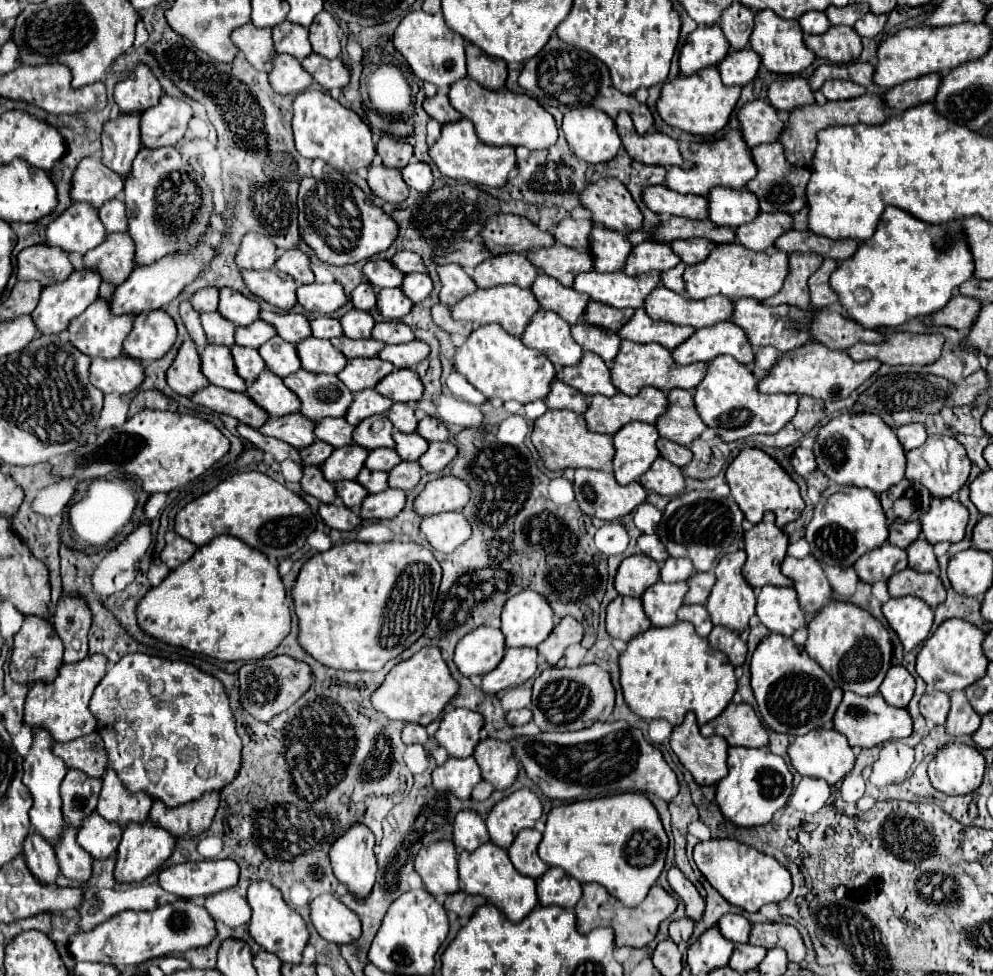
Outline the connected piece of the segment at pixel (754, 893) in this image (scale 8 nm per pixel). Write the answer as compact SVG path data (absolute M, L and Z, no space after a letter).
M730 838L700 842L694 848L694 862L716 892L720 892L730 904L746 912L758 912L768 902L782 902L792 892L790 872L780 866L778 860Z

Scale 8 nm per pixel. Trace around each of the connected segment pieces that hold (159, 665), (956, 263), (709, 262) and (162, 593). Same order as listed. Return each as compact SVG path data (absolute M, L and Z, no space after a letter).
M128 654L120 664L108 668L108 674L92 696L90 712L98 720L98 734L104 740L108 766L132 794L144 792L152 800L164 802L166 808L176 808L200 800L206 792L220 792L238 776L242 740L236 732L236 720L228 706L224 686L192 664L170 662L146 654Z
M888 206L880 216L872 238L860 242L856 254L844 260L844 264L838 264L838 268L832 272L830 288L838 294L838 300L850 320L858 322L864 328L880 330L880 328L896 328L906 320L928 316L944 308L944 304L948 304L956 288L970 276L972 276L972 254L964 244L964 232L960 232L960 222L954 220L948 224L932 226L924 224L922 220L916 220L914 216L908 216L908 212L900 208Z
M720 244L710 252L710 256L704 262L692 268L686 268L684 284L686 284L686 294L692 300L704 300L714 294L720 294L732 300L742 296L754 298L754 300L766 300L782 288L786 274L788 274L786 252L780 252L780 250L752 252L740 244Z
M218 536L140 600L136 622L144 634L196 654L230 660L260 660L290 632L290 604L278 568L262 552L232 536Z

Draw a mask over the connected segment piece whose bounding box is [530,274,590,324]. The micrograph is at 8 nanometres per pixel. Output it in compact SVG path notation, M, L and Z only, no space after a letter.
M538 274L538 278L530 286L530 290L532 290L536 302L540 304L540 308L560 314L570 324L580 322L580 316L584 314L584 308L590 302L588 296L584 296L572 288L564 288L556 280L552 280L550 276L544 276L544 274Z

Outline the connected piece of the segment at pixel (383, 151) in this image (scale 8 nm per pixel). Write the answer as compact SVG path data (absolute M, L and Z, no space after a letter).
M382 136L376 144L376 152L382 156L384 166L388 168L404 168L412 160L412 146L404 138Z

